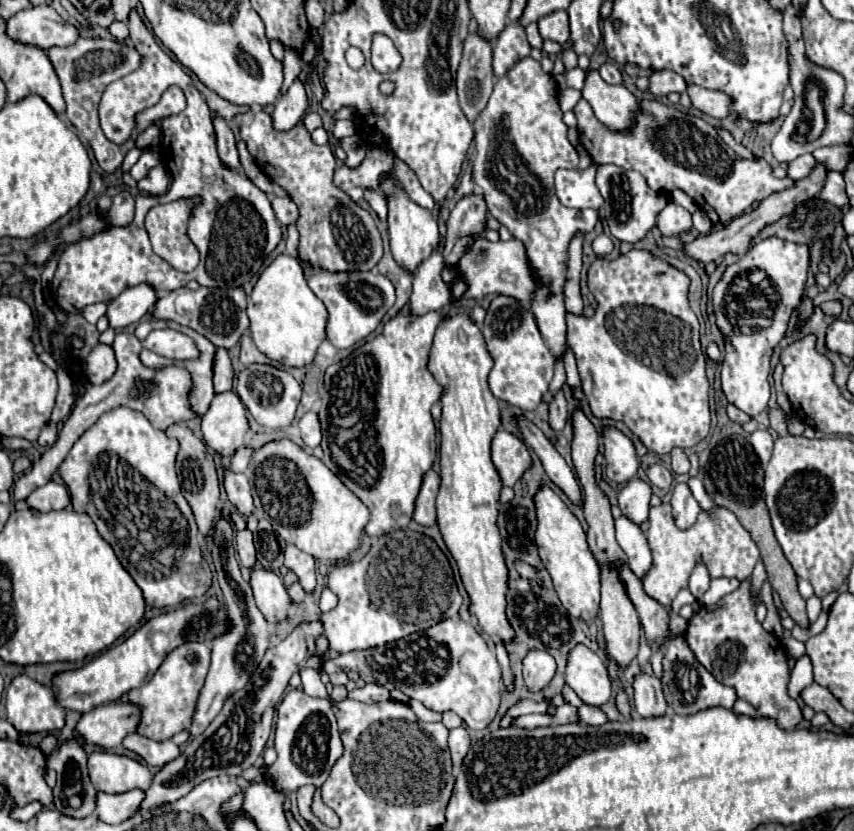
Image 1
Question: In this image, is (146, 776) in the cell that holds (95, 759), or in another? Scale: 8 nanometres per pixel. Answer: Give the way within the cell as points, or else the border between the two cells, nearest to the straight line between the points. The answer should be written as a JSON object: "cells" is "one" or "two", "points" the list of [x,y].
{"cells":"one","points":[[131,765]]}

